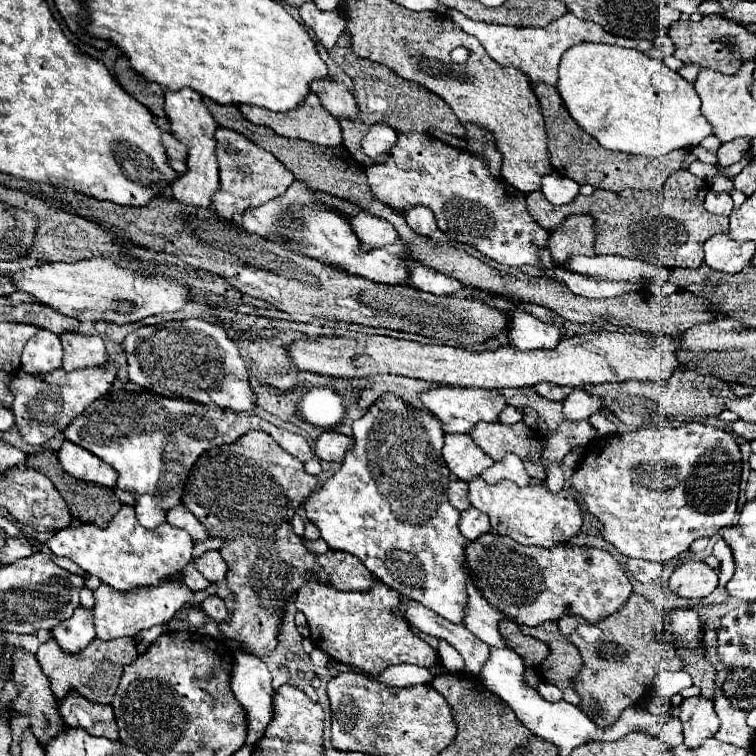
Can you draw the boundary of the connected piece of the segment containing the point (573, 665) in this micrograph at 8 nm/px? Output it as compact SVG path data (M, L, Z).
M547 621L539 627L521 627L521 631L551 647L551 655L537 667L541 679L559 687L563 691L563 699L567 703L581 705L581 697L575 689L575 681L577 681L583 661L581 661L577 647L571 641L567 641L559 633L557 623L551 623L551 621Z

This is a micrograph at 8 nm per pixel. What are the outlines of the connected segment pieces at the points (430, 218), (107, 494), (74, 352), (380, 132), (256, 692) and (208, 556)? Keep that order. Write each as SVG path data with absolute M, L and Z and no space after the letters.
M413 207L413 209L405 211L405 221L407 221L407 225L411 225L411 229L415 229L415 233L419 233L423 237L431 237L437 231L435 215L427 207Z
M43 451L43 453L33 453L27 459L27 467L31 469L43 469L43 473L53 481L55 489L61 493L61 497L67 501L67 507L71 511L71 517L75 517L81 523L91 523L97 527L107 527L107 523L115 517L115 513L119 513L121 509L121 501L115 497L113 489L109 487L101 487L95 483L87 483L87 481L79 481L71 475L67 475L61 467L61 463L57 461L53 451Z
M63 333L61 343L65 371L99 367L107 363L107 347L99 335L87 337L81 333Z
M375 123L369 133L363 137L361 141L361 147L363 147L363 153L369 155L369 157L379 157L383 153L389 153L393 149L397 141L397 133L395 129L391 129L389 125L385 123Z
M235 653L231 689L247 711L247 743L255 745L271 721L273 687L267 665L257 655Z
M205 551L201 557L191 561L195 565L195 569L209 581L223 581L225 573L227 573L227 563L223 561L223 555L219 551Z

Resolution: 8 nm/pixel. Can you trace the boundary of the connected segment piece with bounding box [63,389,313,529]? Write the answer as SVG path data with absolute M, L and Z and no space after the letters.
M113 391L95 401L63 433L65 439L95 453L119 473L117 487L135 495L137 521L147 529L155 529L167 521L167 509L181 505L189 471L199 455L217 443L233 443L249 431L269 433L281 449L303 463L313 457L309 443L301 435L279 429L257 415L223 411L185 399L163 397L153 391Z

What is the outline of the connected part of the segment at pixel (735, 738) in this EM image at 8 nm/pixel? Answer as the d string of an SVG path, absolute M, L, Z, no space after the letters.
M717 689L713 703L715 703L715 711L721 719L721 727L715 737L719 741L725 741L725 743L731 743L737 747L749 747L753 729L747 727L747 723L745 723L745 711L731 707L721 689Z

